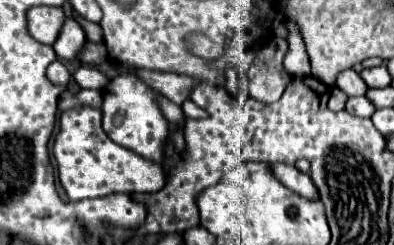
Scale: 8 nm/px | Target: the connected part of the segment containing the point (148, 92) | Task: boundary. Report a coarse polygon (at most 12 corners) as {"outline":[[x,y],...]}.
{"outline":[[136,75],[102,91],[106,135],[162,161],[168,121]]}

